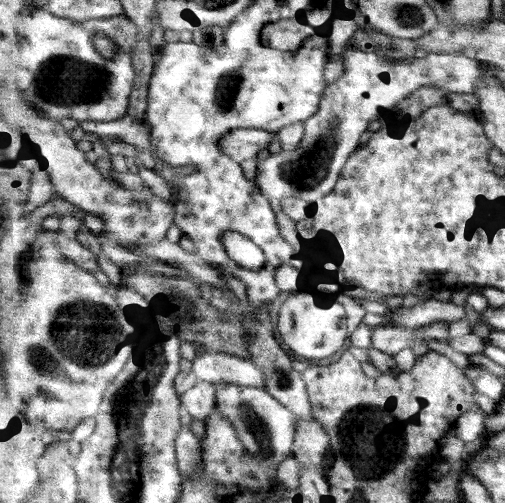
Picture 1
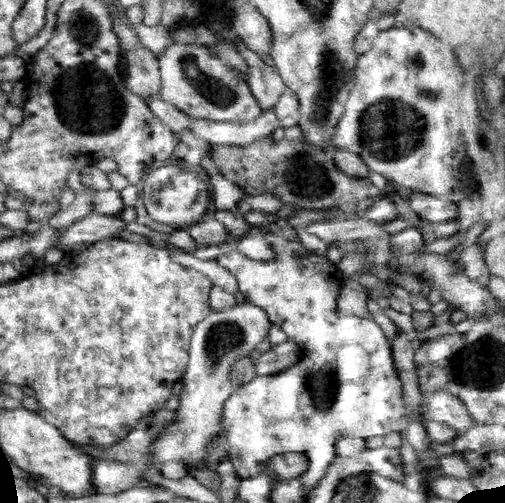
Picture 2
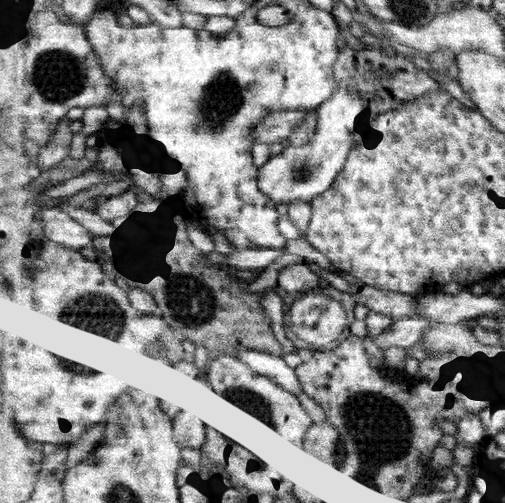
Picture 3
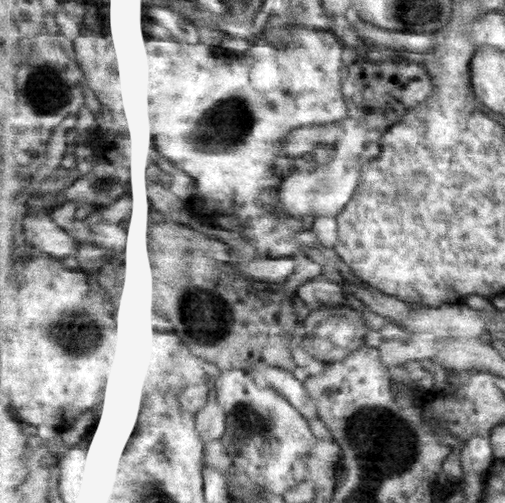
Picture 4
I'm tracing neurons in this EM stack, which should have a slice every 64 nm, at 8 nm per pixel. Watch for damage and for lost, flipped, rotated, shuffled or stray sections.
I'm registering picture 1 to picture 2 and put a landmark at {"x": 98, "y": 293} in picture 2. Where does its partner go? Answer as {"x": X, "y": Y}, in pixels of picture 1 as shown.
{"x": 412, "y": 252}

